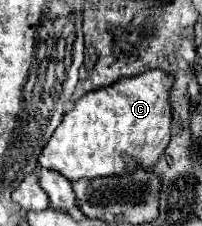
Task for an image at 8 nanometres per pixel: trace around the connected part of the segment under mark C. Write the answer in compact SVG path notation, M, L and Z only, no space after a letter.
M152 69L86 93L64 113L62 123L38 157L40 165L58 171L72 183L84 177L122 177L122 173L132 173L138 167L154 169L170 141L170 87L172 79Z

